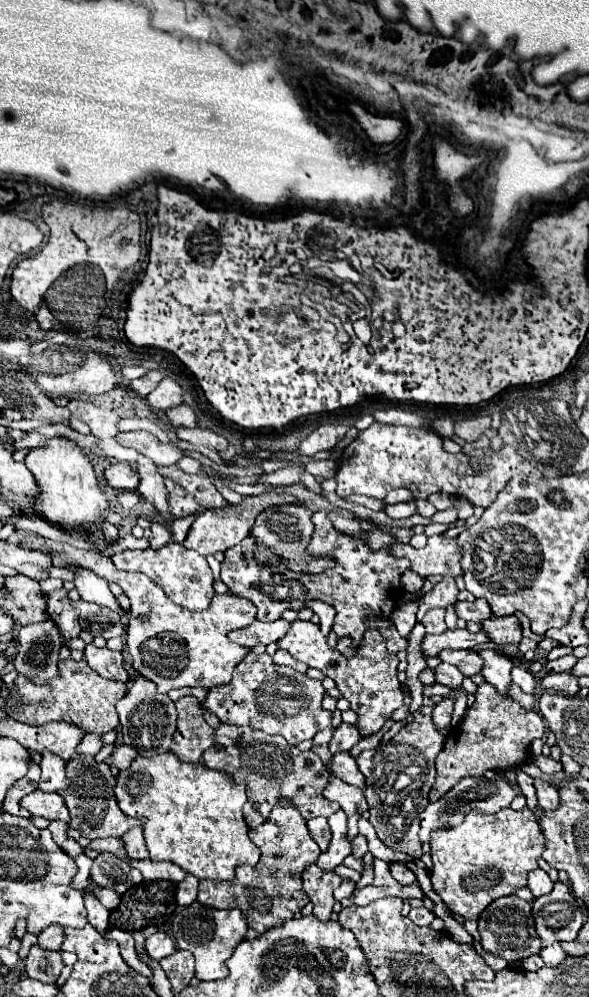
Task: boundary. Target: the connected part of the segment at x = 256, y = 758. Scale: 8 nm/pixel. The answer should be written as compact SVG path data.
M221 723L215 729L215 741L211 749L203 753L203 763L217 771L229 771L235 781L247 785L249 801L243 805L243 817L249 827L259 827L265 823L269 811L275 805L293 805L301 811L303 819L331 817L335 811L339 811L339 805L321 797L321 791L329 781L329 773L319 755L313 751L299 751L281 735L267 735L259 729Z

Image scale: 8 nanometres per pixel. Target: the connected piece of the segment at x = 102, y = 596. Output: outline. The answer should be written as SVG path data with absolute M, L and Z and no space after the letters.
M69 567L69 569L75 573L73 583L77 583L77 591L83 601L91 601L91 603L109 607L109 609L117 611L119 615L123 615L123 609L117 603L117 599L113 597L113 593L109 591L109 585L105 579L97 577L93 571L83 569L83 567Z

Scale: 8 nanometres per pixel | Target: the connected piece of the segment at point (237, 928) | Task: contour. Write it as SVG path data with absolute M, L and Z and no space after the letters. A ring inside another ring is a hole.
M193 901L189 907L179 907L173 917L173 937L179 949L187 949L195 957L195 977L199 981L213 981L227 977L225 961L233 955L235 947L245 939L247 919L239 909L213 909Z

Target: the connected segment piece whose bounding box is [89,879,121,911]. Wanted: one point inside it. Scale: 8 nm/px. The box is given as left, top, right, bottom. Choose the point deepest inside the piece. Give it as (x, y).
(111, 900)

